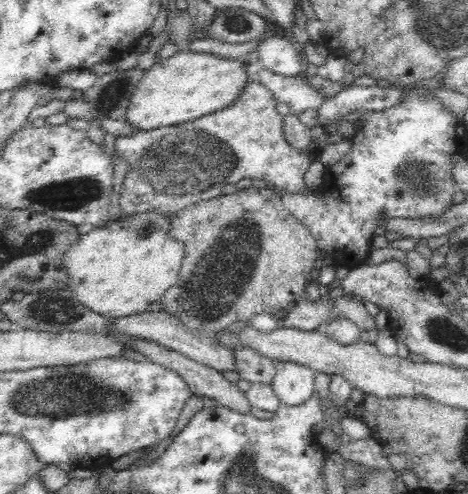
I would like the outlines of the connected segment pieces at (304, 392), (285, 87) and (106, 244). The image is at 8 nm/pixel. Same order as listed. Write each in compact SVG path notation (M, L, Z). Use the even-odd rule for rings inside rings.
M274 361L276 372L271 382L279 403L299 406L315 392L316 371L295 362Z
M260 65L255 66L254 72L256 80L271 90L279 102L288 104L294 115L308 108L317 111L322 106L322 102L330 97L313 88L312 85L310 86L303 75L299 77L282 76Z
M142 212L120 216L80 236L64 252L68 287L80 304L108 318L144 312L168 288L179 283L185 246L170 235L169 216Z

